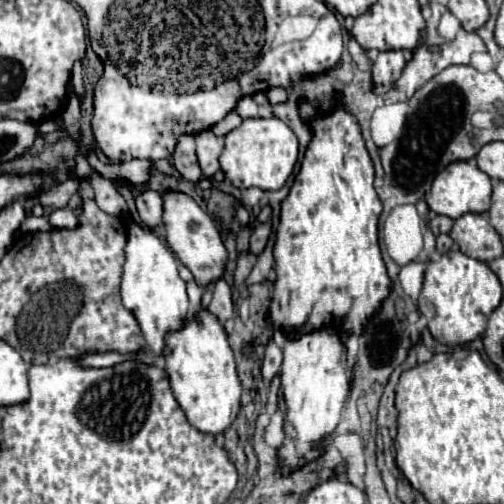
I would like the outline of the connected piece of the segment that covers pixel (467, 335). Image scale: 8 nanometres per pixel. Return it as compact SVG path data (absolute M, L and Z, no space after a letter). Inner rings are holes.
M452 248L450 252L442 254L438 260L428 262L424 286L418 296L418 308L428 318L428 328L440 344L458 346L458 344L466 344L466 342L472 342L474 338L482 336L482 332L486 330L486 320L494 312L494 308L498 308L502 296L503 291L498 282L498 276L494 272L490 272L488 264L462 254L458 248Z

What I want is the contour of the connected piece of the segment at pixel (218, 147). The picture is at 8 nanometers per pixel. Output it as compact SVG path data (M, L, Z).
M210 130L196 134L196 156L204 176L214 176L220 170L220 154L224 150L224 140L214 136Z

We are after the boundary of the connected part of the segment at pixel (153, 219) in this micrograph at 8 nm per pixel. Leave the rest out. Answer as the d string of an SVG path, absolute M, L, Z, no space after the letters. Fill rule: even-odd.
M146 190L136 196L136 210L140 214L140 220L148 228L156 228L162 224L162 214L164 214L164 200L160 192Z

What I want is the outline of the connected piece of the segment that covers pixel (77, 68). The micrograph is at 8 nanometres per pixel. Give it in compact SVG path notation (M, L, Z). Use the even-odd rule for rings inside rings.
M76 60L76 64L74 64L74 68L72 68L72 86L74 86L74 92L78 94L78 96L82 96L82 62L80 60Z

